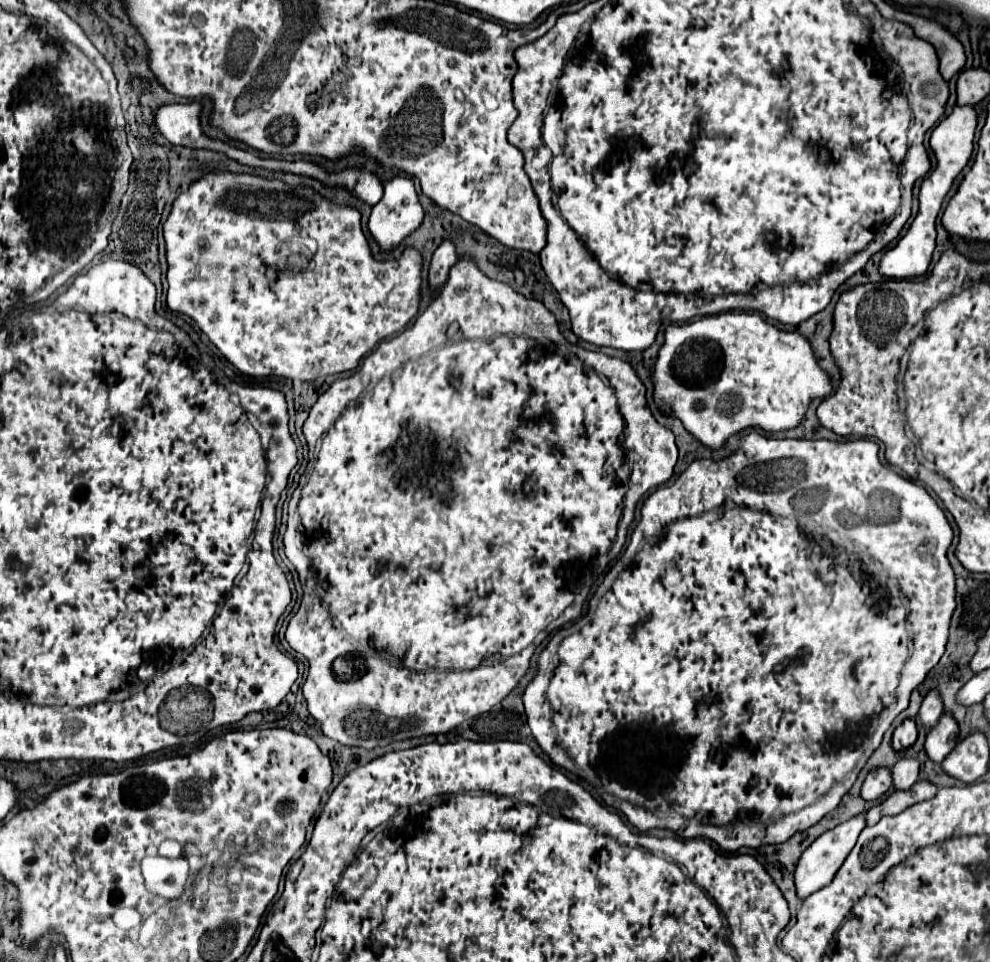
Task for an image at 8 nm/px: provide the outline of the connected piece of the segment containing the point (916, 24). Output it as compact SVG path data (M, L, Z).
M912 15L910 17L894 17L896 21L902 21L906 25L910 25L916 33L916 37L932 43L932 47L938 53L940 59L940 73L946 81L950 81L952 75L956 75L958 71L962 71L966 57L964 57L964 47L962 43L938 21L920 17L920 15Z

